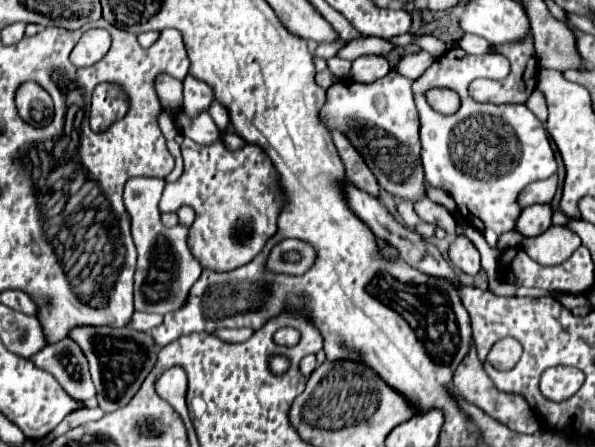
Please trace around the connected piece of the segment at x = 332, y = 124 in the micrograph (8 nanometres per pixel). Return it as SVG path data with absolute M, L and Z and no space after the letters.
M389 72L385 78L375 80L371 84L341 80L327 90L327 102L319 112L319 120L331 132L341 130L349 138L349 142L353 142L353 146L365 158L365 164L369 166L369 170L373 172L383 190L391 192L393 196L409 198L411 202L415 202L425 196L425 176L419 158L419 118L415 114L411 84L413 80L399 72Z

